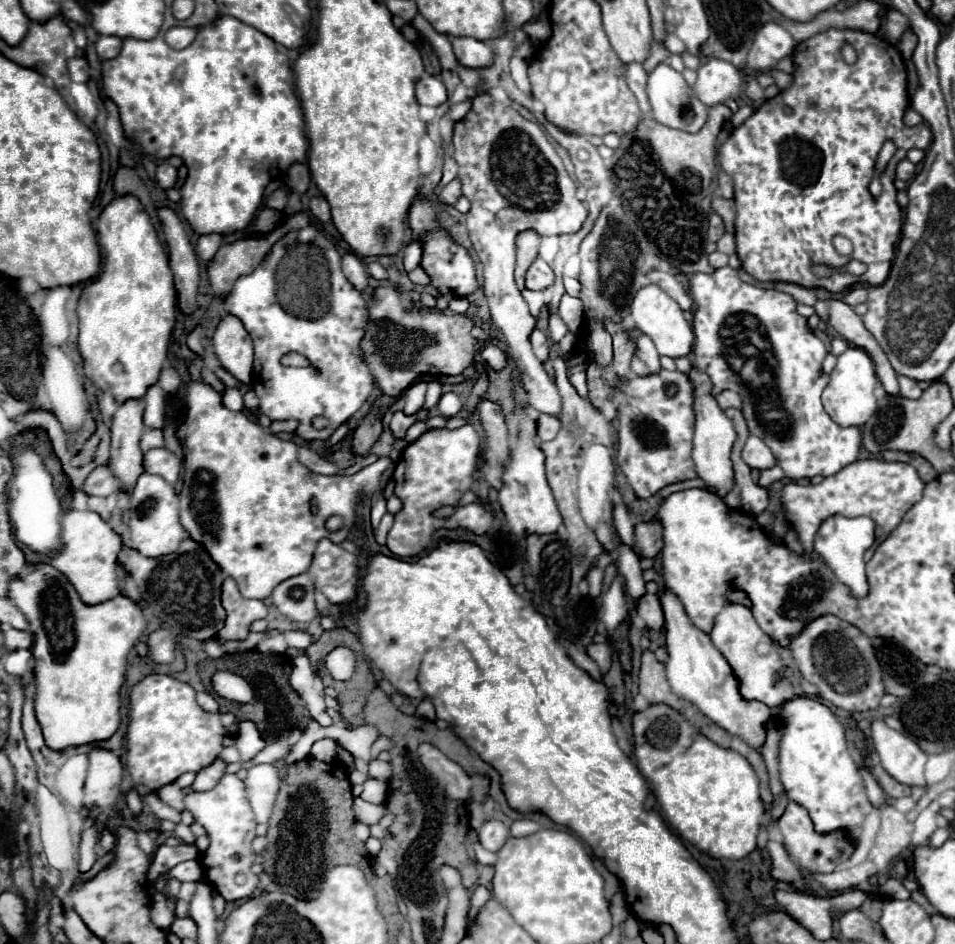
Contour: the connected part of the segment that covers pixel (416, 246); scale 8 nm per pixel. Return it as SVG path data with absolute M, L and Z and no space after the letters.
M419 239L409 241L405 247L405 259L403 259L405 269L411 271L413 267L417 267L421 263L421 255L423 255L423 243Z

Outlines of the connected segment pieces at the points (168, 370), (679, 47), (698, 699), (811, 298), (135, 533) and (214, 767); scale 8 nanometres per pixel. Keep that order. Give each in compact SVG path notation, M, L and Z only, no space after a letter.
M165 367L163 371L161 371L161 377L159 377L159 383L157 383L163 391L167 391L167 393L175 393L177 391L177 387L181 385L181 377L179 377L179 373L173 369L173 367Z
M667 35L663 41L663 47L671 53L671 55L681 55L685 51L685 43L681 43L681 39L677 39L675 35Z
M665 591L661 597L661 605L665 611L665 637L667 637L667 653L669 659L665 663L667 681L673 693L687 703L695 705L703 715L707 715L713 723L717 723L727 733L743 739L753 749L761 749L767 737L767 723L773 717L773 711L761 701L749 701L741 695L739 679L735 677L727 659L713 647L707 633L697 629L689 617L685 615L681 601Z
M777 281L777 283L775 283L775 289L779 289L779 291L785 291L785 293L789 293L789 295L793 295L797 303L813 305L813 303L817 301L817 297L815 297L815 291L813 291L813 289L807 289L807 287L795 285L795 283L783 283L783 281Z
M143 473L137 479L135 491L129 503L129 529L131 529L131 547L135 547L145 557L161 557L177 551L179 543L185 537L185 529L179 521L179 497L173 485L157 475Z
M215 759L209 767L201 769L201 771L197 773L195 783L189 787L189 791L209 791L209 789L213 789L213 787L217 785L217 781L223 777L225 765L227 765L227 763L225 763L223 759Z

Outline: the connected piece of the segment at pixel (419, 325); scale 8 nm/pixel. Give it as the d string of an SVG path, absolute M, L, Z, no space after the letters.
M377 287L371 303L369 303L369 323L365 327L365 335L359 343L363 359L373 375L373 381L379 385L383 395L397 397L401 395L419 375L459 375L463 373L475 359L475 353L481 351L477 339L471 337L473 321L465 315L447 315L447 313L419 313L399 291L393 287Z

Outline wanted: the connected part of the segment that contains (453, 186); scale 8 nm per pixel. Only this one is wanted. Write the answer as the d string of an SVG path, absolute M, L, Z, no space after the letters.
M453 179L449 185L445 185L443 191L441 191L441 201L447 203L447 205L455 203L459 199L459 195L461 195L459 187L461 187L461 183L457 183L457 179Z

